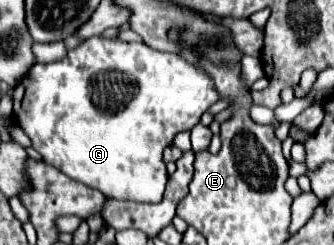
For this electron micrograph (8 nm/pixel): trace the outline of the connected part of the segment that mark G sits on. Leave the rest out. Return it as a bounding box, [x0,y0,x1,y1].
[16,38,220,202]

